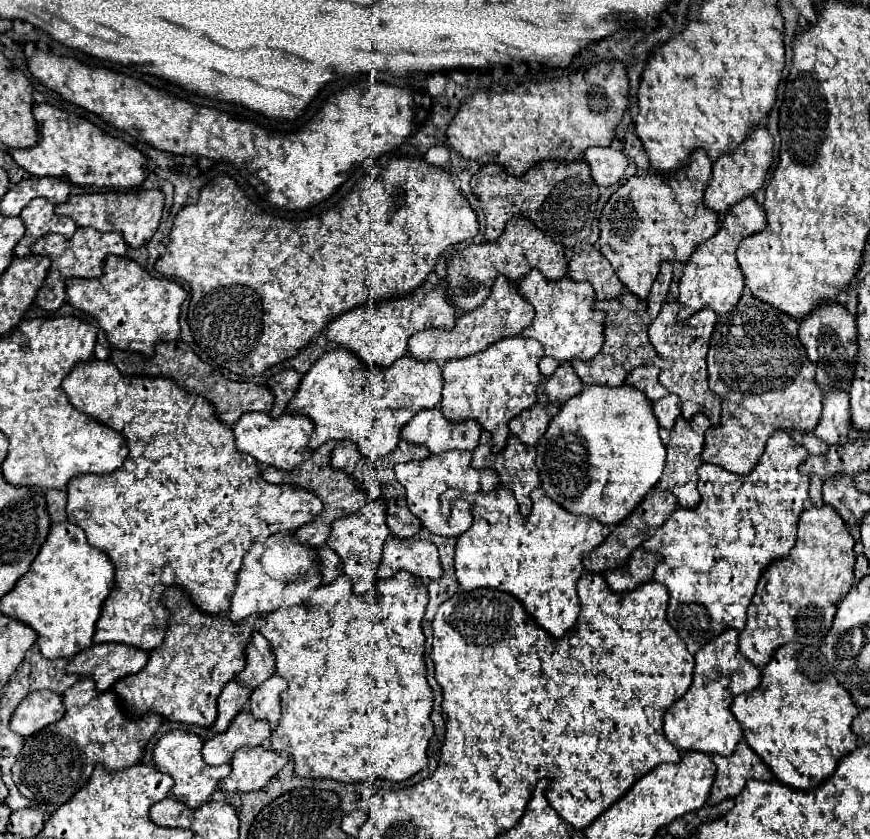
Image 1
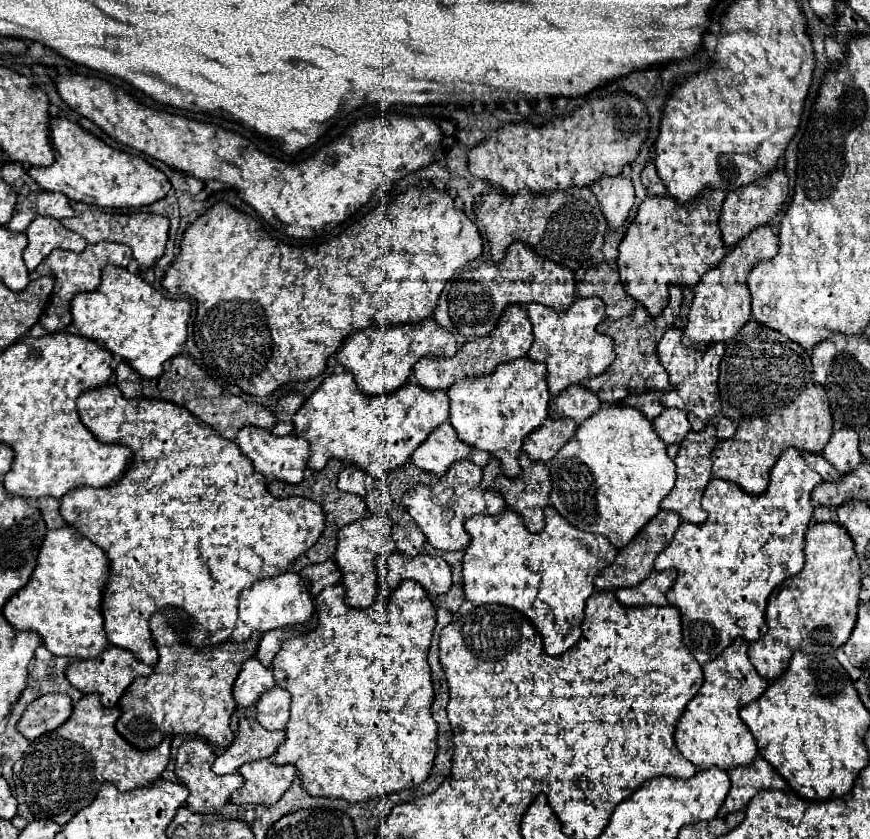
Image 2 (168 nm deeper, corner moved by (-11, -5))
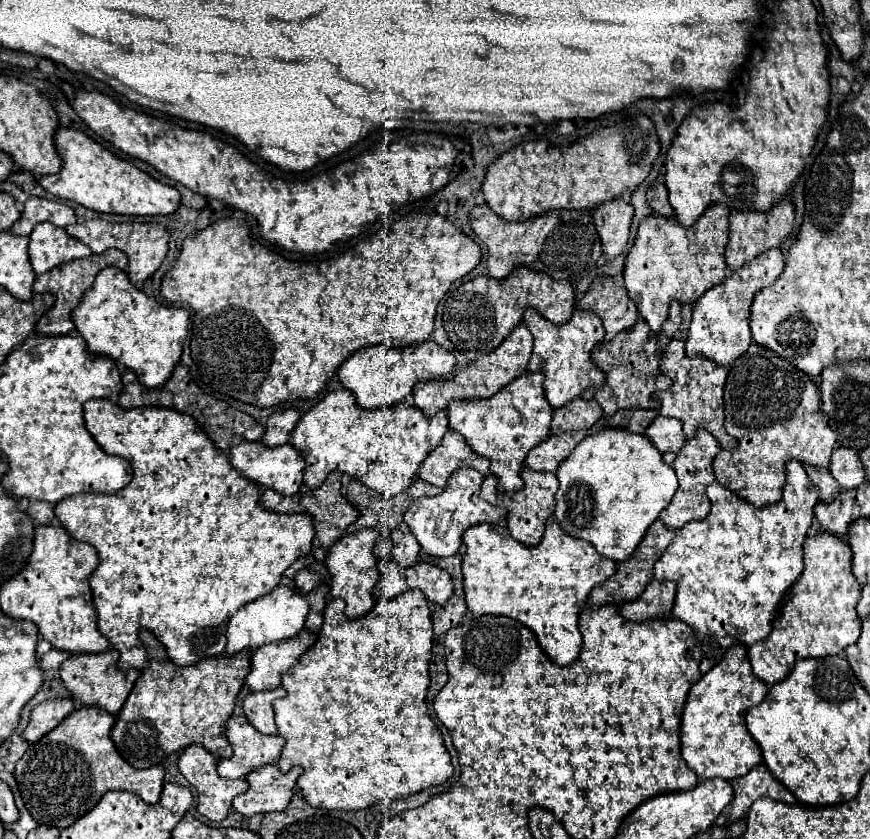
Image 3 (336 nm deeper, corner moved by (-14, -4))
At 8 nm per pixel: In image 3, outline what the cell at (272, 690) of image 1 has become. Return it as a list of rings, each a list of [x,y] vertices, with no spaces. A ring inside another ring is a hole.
[[[275,687],[275,689],[269,689],[269,691],[253,691],[243,699],[243,713],[245,713],[247,721],[251,721],[251,725],[259,733],[265,733],[265,735],[277,733],[271,703],[279,697],[285,697],[283,687]]]

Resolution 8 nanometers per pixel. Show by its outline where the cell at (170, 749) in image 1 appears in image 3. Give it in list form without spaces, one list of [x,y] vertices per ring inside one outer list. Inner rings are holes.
[[[191,745],[191,747],[181,751],[181,755],[179,755],[179,771],[197,789],[197,793],[199,793],[197,811],[203,817],[207,817],[209,821],[223,821],[231,811],[233,797],[237,797],[239,793],[245,793],[249,789],[247,781],[243,781],[243,779],[223,779],[223,777],[219,777],[215,757],[211,757],[211,753],[207,753],[201,745]]]

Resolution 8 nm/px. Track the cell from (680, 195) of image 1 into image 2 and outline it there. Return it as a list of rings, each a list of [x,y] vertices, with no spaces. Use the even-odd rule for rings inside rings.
[[[706,188],[690,202],[676,202],[672,196],[648,196],[638,206],[636,218],[628,224],[624,238],[618,246],[618,272],[624,290],[646,306],[652,316],[668,304],[668,286],[694,286],[706,270],[718,266],[726,254],[724,240],[720,238],[718,214],[726,198],[724,190]]]

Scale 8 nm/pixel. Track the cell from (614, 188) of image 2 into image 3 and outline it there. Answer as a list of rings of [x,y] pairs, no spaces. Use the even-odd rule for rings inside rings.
[[[623,199],[603,203],[601,209],[593,211],[593,221],[607,261],[613,261],[617,255],[625,251],[625,245],[629,241],[631,217],[633,217],[633,207]]]

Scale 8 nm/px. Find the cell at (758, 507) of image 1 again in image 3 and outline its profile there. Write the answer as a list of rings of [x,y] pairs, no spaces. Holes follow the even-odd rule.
[[[799,461],[787,463],[787,481],[783,489],[783,499],[775,505],[753,507],[751,503],[739,499],[727,487],[711,483],[707,487],[707,497],[711,499],[711,511],[701,521],[691,521],[677,531],[673,543],[665,549],[661,559],[655,563],[653,577],[657,581],[675,581],[677,597],[673,605],[673,617],[687,623],[697,637],[697,647],[693,649],[693,659],[697,661],[701,673],[715,667],[731,645],[751,647],[755,641],[765,639],[773,629],[773,619],[779,607],[787,599],[791,587],[803,571],[803,541],[807,529],[813,521],[813,507],[819,501],[819,493],[809,481],[803,465]]]

